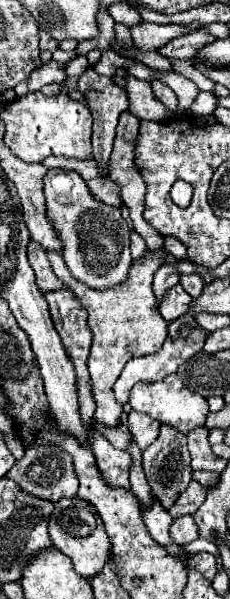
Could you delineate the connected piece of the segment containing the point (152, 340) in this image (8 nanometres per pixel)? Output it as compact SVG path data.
M165 247L155 249L155 251L147 249L141 259L131 263L129 277L125 283L115 285L111 289L97 291L97 289L89 289L87 285L81 285L79 281L75 281L69 275L59 253L53 253L53 251L49 253L49 261L51 261L53 273L57 275L57 279L65 287L69 287L79 297L83 307L87 309L87 325L93 333L93 345L91 345L91 355L89 355L91 393L93 393L93 399L97 405L93 419L99 423L105 423L109 427L115 427L119 423L119 415L123 411L121 403L115 401L113 391L111 391L113 383L121 375L121 369L133 357L145 357L145 355L157 353L167 339L167 323L157 311L157 297L151 287L153 273L163 265L163 259L167 255L169 255L169 251Z

